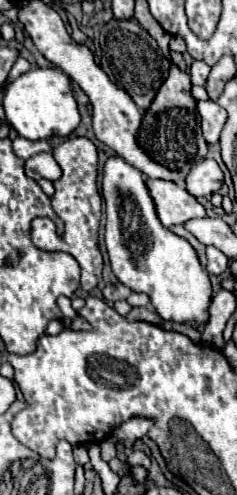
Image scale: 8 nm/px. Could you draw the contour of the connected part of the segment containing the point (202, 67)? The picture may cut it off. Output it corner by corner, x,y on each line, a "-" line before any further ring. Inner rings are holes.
200,60
192,62
192,66
190,66
192,84
196,84
196,86
206,86
206,78
208,78
210,70
212,70
212,68
210,68
206,62
200,62

